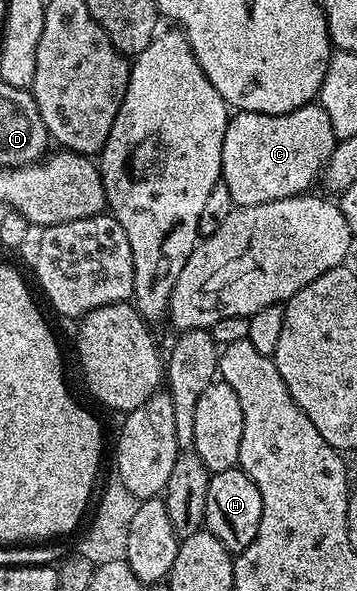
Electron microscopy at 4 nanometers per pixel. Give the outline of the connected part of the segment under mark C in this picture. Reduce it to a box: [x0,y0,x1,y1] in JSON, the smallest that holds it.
[221,104,336,206]

